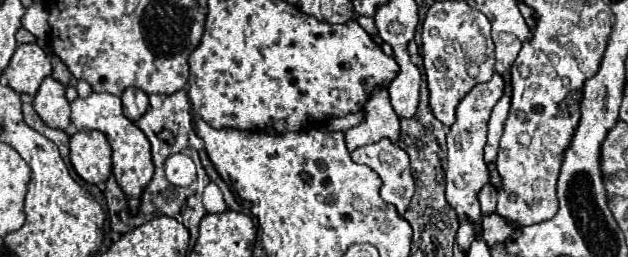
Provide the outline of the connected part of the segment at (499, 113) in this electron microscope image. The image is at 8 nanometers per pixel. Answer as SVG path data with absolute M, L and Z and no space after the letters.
M506 84L504 96L498 100L498 104L494 106L490 115L488 142L486 142L486 150L484 150L484 162L486 164L492 164L496 160L496 154L498 154L500 138L508 116L508 108L510 108L510 90L512 90L512 86Z

